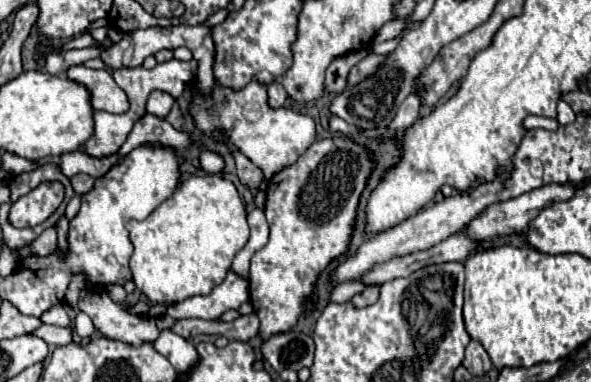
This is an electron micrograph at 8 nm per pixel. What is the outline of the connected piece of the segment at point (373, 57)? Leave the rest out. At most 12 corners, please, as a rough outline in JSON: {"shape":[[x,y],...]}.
{"shape":[[369,52],[349,72],[349,84],[373,76],[387,56]]}

